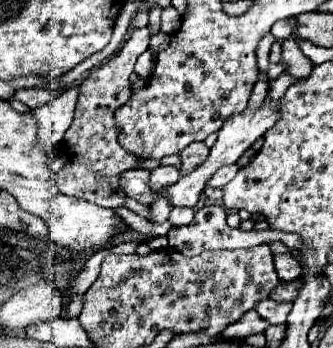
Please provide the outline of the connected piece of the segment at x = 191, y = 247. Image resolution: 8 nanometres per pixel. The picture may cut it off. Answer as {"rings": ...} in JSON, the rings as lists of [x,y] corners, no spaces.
{"rings":[[[202,207],[200,211],[196,211],[194,219],[190,225],[184,227],[172,227],[168,231],[168,241],[170,247],[184,253],[184,255],[200,255],[202,251],[208,249],[240,249],[240,247],[254,247],[260,243],[272,243],[272,241],[282,241],[284,245],[288,245],[290,249],[298,247],[300,237],[296,237],[294,233],[284,233],[284,231],[276,231],[276,229],[266,229],[266,231],[242,231],[242,229],[232,229],[226,223],[226,211],[224,207]]]}

